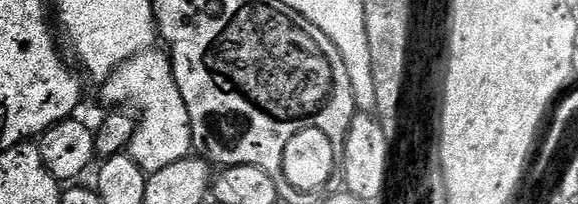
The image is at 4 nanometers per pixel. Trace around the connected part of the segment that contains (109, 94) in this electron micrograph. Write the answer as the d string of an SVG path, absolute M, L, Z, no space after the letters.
M150 49L131 57L100 84L101 95L110 103L110 108L126 107L139 116L137 128L129 137L127 154L136 161L139 169L145 171L146 176L159 173L159 169L167 169L167 165L175 165L175 161L190 158L193 151L187 101L183 101L183 93L179 93L179 85L175 85L168 54L157 50Z

